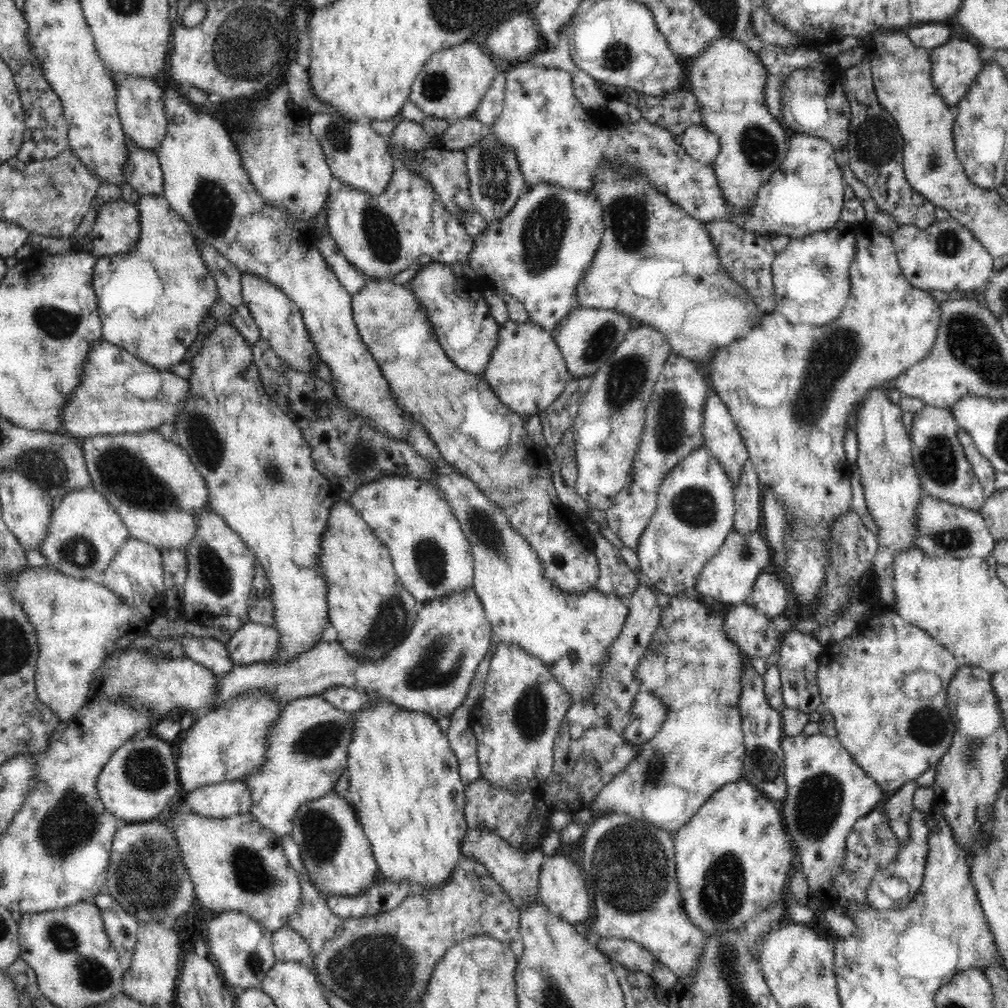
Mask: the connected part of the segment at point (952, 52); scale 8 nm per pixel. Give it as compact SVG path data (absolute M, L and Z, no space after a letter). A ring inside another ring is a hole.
M952 39L939 48L929 50L933 84L954 114L958 110L958 102L968 94L968 89L983 70L984 63L982 63L980 51L966 40Z

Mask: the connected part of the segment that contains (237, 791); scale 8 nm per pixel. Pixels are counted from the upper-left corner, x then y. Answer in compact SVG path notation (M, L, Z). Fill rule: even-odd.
M238 780L204 785L187 793L186 802L194 813L212 818L246 814L252 804L248 785Z

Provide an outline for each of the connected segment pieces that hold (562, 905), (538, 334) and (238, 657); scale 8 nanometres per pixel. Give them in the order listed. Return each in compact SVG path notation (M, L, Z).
M561 853L559 855L546 855L546 860L544 860L542 870L540 870L538 889L540 889L540 902L560 919L573 925L586 924L586 920L590 918L590 900L588 899L590 896L585 885L584 872L568 855L561 855Z
M510 319L500 326L498 344L484 370L484 380L512 411L524 418L540 414L564 392L566 382L572 378L552 333L530 320L516 323Z
M256 622L247 623L226 643L230 659L236 665L250 665L270 661L280 650L280 633L273 628Z

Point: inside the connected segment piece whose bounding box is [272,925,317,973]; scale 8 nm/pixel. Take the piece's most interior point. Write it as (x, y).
(289, 946)

